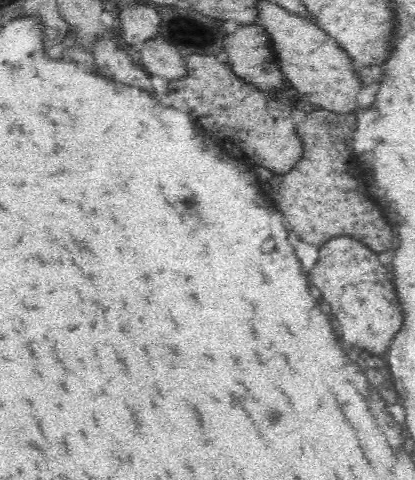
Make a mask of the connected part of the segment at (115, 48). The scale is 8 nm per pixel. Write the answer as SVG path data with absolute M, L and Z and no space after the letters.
M104 35L93 46L93 57L98 74L106 76L108 80L122 82L128 86L136 86L142 90L148 90L150 94L156 94L152 87L149 75L142 67L132 61L132 58L124 49L120 49L113 35Z

